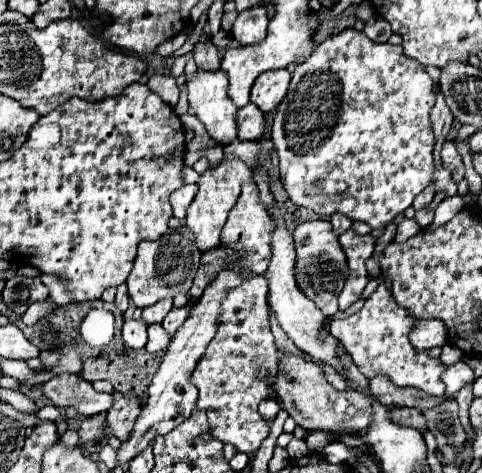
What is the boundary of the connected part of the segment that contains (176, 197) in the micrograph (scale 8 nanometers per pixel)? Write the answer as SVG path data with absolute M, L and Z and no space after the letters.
M184 184L182 188L178 188L176 192L170 194L170 204L172 204L172 210L174 210L174 216L176 218L184 220L186 210L188 210L190 202L194 200L196 192L198 192L198 186L196 184Z

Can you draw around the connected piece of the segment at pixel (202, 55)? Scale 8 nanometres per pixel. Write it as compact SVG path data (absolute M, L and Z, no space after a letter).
M202 34L200 40L196 42L194 46L194 60L198 64L198 68L204 68L204 70L218 70L220 68L220 56L218 56L218 48L212 46L210 42L210 36Z

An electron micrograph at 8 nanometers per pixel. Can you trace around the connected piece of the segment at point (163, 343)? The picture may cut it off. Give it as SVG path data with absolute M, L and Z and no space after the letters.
M148 324L148 342L146 342L148 352L160 352L160 350L168 348L170 340L172 338L166 334L162 324Z

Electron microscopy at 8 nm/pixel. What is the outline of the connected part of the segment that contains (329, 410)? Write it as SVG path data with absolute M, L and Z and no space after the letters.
M282 354L278 376L274 380L274 394L280 398L282 408L302 426L306 432L322 430L328 434L358 434L370 424L370 400L356 390L336 390L326 382L324 372L314 362L306 362L300 356Z

